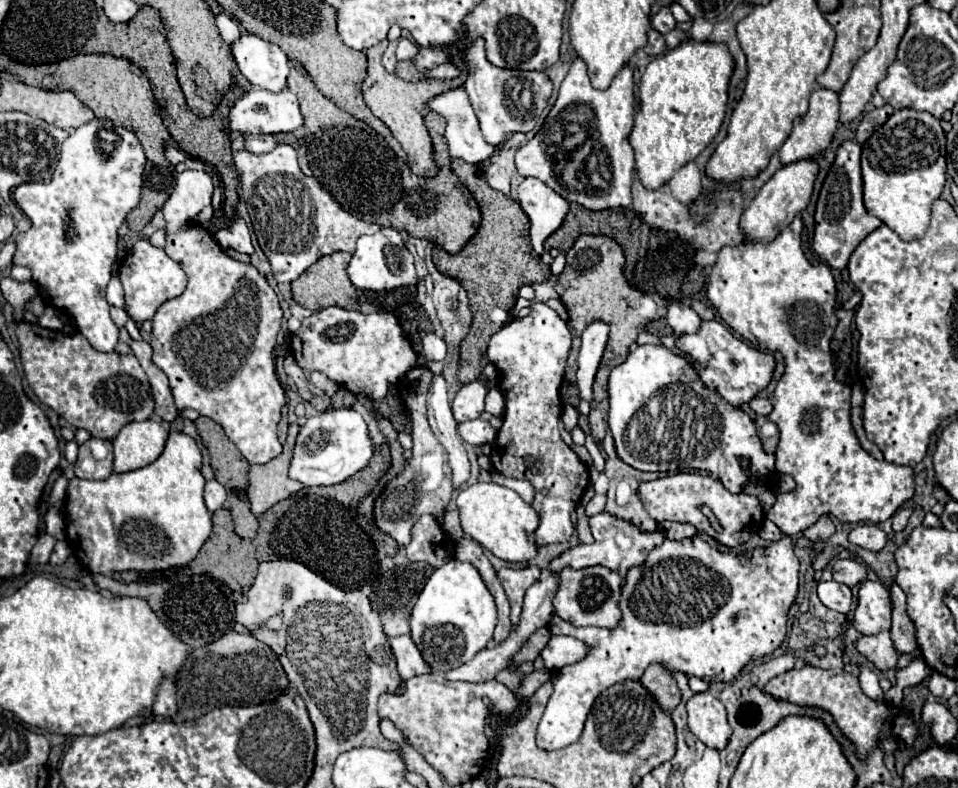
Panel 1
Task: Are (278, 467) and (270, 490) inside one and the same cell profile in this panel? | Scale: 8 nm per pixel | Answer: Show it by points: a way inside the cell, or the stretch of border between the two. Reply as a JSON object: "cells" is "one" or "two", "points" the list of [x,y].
{"cells":"one","points":[[271,479]]}

